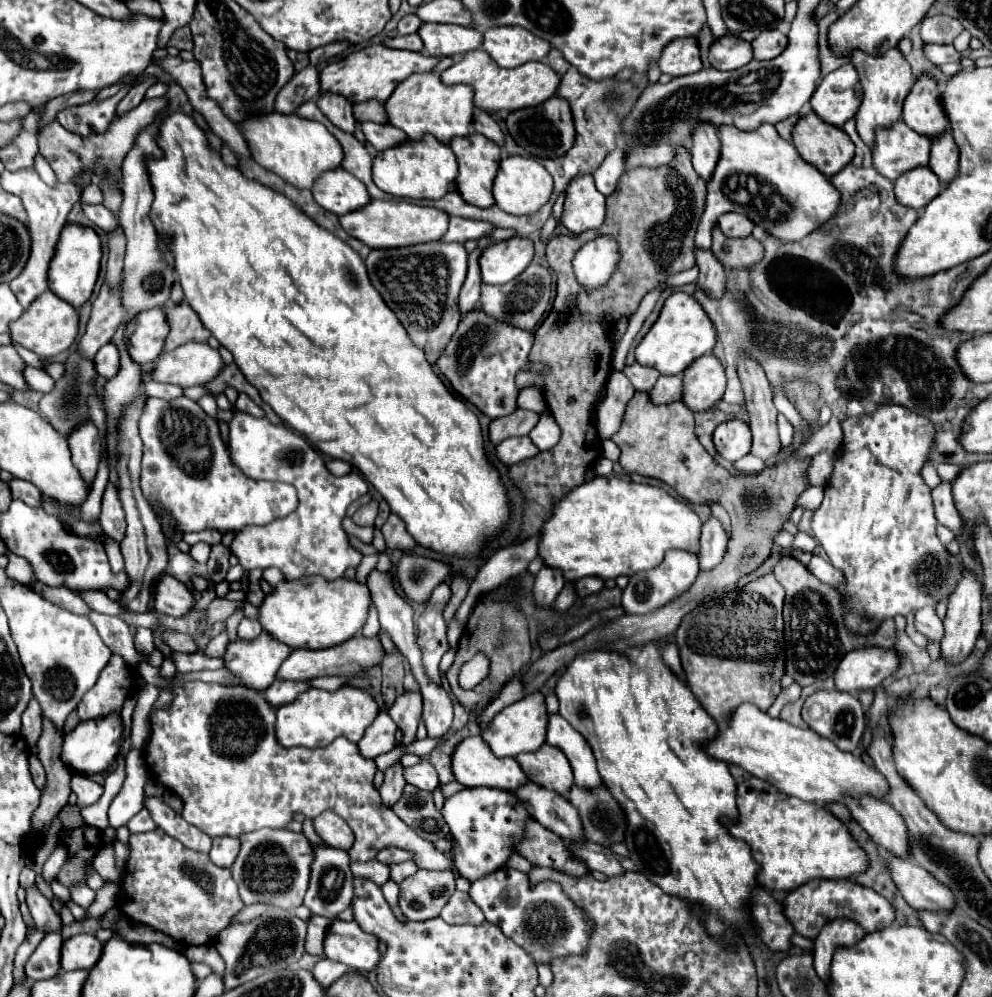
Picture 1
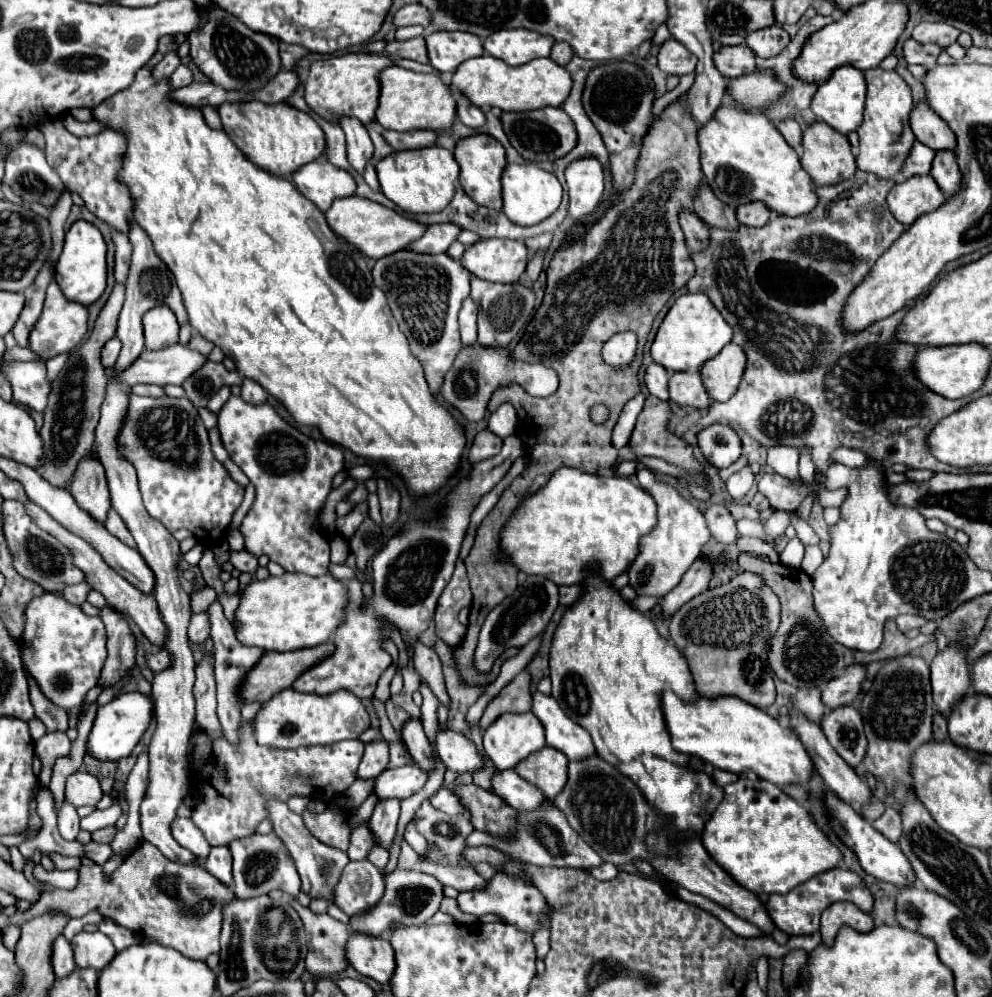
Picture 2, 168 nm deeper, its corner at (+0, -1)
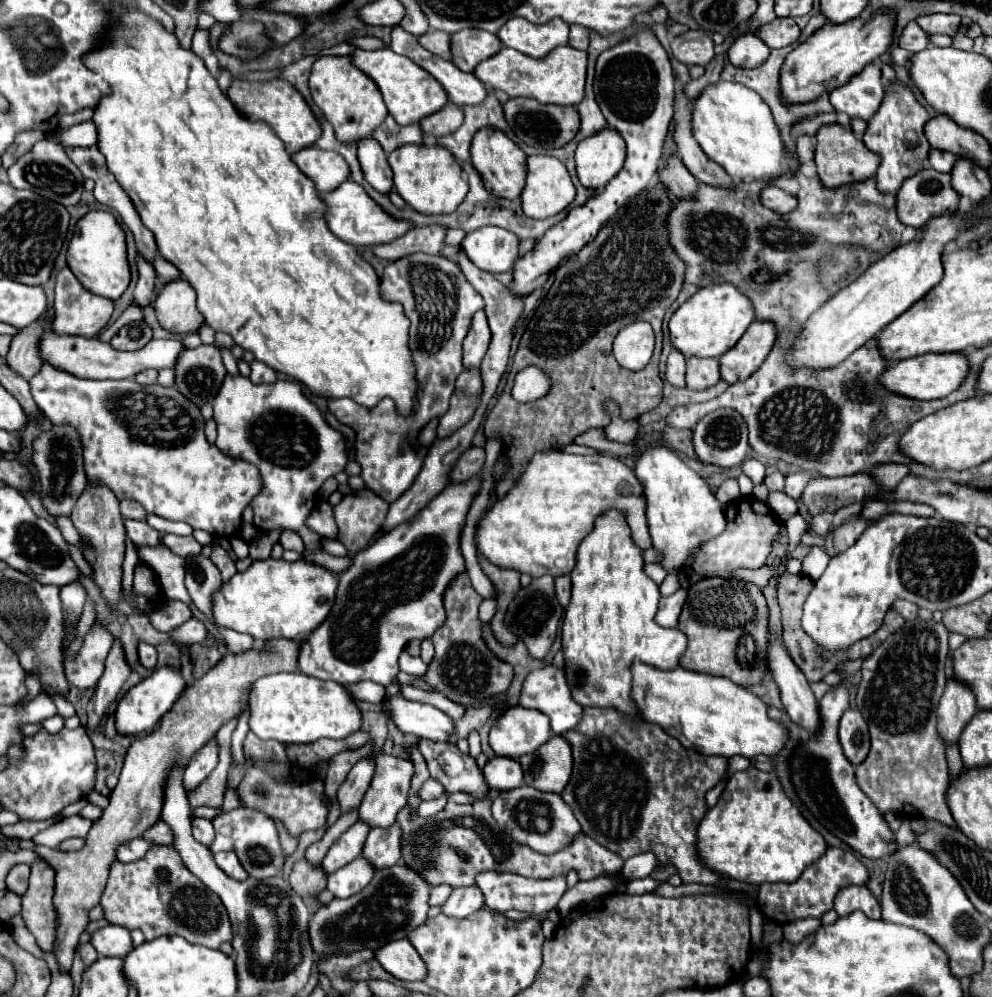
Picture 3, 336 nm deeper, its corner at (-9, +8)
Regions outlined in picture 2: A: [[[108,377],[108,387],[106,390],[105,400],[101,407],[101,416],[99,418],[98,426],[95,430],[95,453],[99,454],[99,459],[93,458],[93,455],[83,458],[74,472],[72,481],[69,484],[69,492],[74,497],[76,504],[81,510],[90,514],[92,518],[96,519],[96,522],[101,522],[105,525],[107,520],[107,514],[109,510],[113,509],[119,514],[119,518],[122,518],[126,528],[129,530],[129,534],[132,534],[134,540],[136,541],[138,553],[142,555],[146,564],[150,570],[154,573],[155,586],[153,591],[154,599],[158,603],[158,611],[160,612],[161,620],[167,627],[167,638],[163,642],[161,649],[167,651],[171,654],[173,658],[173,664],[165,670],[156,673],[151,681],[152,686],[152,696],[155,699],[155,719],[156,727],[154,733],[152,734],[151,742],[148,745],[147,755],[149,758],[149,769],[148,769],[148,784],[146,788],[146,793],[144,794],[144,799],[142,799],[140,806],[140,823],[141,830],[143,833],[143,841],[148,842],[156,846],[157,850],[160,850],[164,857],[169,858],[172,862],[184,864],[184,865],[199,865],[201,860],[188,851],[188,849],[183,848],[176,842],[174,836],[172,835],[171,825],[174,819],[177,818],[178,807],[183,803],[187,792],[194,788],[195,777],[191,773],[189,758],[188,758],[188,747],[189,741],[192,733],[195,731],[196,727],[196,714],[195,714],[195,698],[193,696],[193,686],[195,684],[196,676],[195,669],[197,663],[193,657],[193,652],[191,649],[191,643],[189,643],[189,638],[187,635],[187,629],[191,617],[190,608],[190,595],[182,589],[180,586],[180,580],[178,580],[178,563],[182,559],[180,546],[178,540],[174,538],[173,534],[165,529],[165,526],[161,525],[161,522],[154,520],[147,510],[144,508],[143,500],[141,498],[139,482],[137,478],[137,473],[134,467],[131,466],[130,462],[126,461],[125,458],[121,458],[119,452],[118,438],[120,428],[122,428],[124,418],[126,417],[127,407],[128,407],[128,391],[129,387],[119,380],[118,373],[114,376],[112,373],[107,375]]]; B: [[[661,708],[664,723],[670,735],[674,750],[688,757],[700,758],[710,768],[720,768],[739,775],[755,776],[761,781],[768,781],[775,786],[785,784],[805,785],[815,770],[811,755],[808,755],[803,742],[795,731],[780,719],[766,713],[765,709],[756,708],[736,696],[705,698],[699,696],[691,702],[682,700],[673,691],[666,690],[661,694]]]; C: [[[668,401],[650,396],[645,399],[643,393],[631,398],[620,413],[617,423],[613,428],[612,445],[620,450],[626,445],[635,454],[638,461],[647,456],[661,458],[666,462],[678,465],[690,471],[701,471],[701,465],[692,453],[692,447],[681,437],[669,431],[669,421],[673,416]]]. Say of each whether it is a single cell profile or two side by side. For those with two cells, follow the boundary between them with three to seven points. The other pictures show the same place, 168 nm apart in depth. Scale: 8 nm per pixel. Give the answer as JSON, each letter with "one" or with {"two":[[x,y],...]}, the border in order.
{"A":{"two":[[99,459],[104,468],[111,508]]},"B":"one","C":{"two":[[645,399],[631,431],[628,445]]}}

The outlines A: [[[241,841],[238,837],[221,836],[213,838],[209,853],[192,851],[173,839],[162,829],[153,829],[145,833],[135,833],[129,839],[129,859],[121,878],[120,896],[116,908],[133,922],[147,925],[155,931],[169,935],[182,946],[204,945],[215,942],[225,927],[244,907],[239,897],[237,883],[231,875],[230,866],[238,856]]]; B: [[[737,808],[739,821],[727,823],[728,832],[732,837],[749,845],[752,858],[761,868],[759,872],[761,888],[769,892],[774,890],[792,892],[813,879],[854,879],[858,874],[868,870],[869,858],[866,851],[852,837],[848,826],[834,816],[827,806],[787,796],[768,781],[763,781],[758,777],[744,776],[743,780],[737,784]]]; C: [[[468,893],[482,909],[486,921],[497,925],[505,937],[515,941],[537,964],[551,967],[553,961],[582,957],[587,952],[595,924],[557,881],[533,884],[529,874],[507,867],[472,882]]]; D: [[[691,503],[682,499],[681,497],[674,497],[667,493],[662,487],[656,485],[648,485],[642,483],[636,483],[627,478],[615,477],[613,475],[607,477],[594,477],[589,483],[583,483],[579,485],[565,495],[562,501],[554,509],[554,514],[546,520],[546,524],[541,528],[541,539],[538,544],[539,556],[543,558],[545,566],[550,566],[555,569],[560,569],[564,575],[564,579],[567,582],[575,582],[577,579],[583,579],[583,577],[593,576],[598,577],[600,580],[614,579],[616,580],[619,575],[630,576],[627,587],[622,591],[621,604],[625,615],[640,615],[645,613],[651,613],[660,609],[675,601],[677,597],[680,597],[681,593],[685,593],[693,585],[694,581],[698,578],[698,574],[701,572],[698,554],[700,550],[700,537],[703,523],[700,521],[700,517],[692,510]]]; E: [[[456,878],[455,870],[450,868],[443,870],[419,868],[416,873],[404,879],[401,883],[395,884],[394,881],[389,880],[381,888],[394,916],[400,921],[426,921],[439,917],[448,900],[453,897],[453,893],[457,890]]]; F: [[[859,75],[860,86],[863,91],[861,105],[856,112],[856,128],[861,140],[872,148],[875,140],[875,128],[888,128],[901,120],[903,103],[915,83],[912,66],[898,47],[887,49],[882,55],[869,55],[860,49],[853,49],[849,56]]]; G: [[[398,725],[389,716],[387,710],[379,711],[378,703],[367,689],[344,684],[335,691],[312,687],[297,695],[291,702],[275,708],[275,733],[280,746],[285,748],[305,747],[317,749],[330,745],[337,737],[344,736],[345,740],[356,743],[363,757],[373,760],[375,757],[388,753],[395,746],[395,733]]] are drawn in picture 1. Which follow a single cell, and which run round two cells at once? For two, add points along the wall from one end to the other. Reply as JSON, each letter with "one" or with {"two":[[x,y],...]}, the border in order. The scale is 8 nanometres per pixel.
{"A":{"two":[[209,853],[208,856],[212,861],[220,866],[229,868]]},"B":"one","C":"one","D":{"two":[[697,556],[682,549],[669,549],[659,565],[639,570],[630,576]]},"E":{"two":[[399,884],[397,904],[401,912],[409,919]]},"F":"one","G":{"two":[[379,711],[364,730],[357,744]]}}

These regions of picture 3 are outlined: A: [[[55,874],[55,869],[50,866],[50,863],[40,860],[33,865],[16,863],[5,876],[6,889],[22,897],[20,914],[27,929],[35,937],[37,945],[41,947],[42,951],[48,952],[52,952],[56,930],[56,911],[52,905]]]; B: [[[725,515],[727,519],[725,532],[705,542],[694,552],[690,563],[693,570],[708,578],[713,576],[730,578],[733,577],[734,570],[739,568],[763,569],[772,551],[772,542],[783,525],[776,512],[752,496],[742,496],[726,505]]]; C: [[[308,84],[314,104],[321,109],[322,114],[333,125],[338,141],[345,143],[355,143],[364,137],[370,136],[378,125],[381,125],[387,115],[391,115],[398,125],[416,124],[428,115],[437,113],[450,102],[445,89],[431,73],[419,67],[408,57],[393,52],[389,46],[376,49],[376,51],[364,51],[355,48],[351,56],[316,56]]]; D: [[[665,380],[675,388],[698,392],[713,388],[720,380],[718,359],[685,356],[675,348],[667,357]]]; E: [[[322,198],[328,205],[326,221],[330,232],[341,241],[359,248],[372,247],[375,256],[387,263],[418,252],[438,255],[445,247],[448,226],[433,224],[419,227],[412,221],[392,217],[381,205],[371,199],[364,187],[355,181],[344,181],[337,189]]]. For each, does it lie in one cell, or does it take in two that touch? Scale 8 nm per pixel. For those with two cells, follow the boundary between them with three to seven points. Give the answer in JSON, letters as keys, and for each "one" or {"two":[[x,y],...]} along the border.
{"A":{"two":[[30,865],[27,878],[28,884],[22,896]]},"B":"one","C":{"two":[[351,55],[353,62],[375,83],[388,114]]},"D":{"two":[[686,358],[685,373],[686,387]]},"E":{"two":[[416,226],[389,242],[376,245],[373,248]]}}

